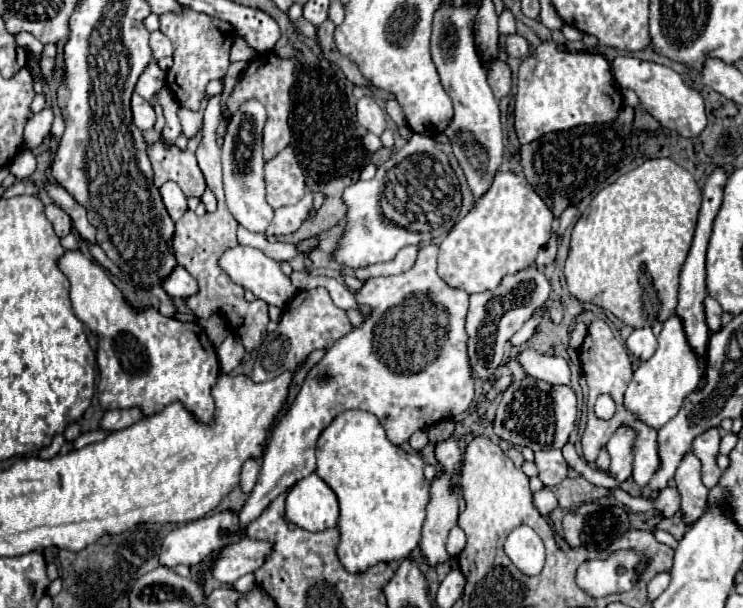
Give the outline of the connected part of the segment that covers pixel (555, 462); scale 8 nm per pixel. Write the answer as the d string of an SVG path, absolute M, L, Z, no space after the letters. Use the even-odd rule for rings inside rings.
M540 450L536 452L536 466L538 466L538 476L546 486L556 486L560 484L566 476L570 466L566 464L562 450Z

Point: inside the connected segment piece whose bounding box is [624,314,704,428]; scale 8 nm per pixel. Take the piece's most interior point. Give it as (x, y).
(660, 384)

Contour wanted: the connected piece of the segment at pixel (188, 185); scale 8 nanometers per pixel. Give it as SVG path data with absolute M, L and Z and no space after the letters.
M202 128L194 138L188 140L186 150L180 150L176 144L164 144L162 140L148 146L148 156L154 170L154 186L160 188L164 182L176 182L186 198L202 198L206 182L202 170L196 162L196 148L202 140Z

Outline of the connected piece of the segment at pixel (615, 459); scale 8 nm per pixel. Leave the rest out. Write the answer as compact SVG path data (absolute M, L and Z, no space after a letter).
M618 426L612 438L606 444L606 450L612 458L610 476L614 476L620 484L632 476L632 462L634 462L634 444L636 444L636 430L632 426Z

